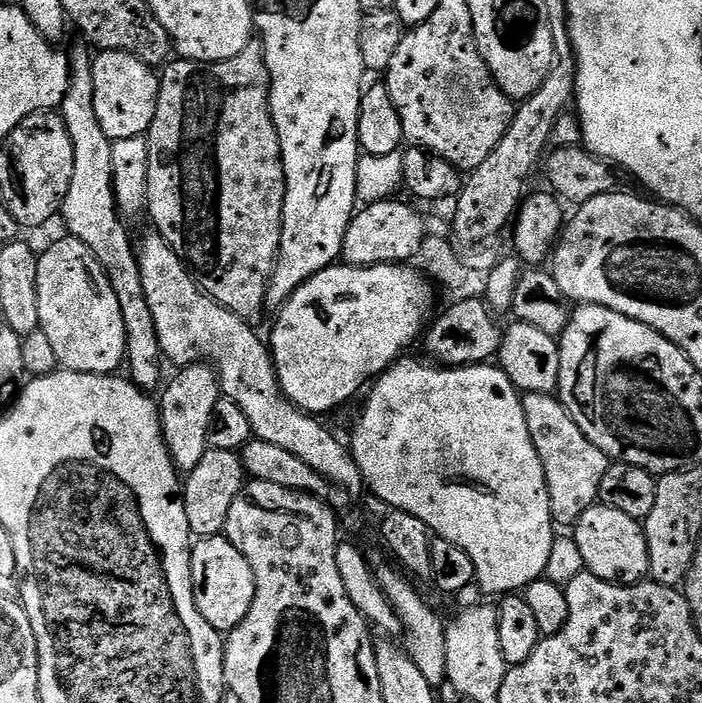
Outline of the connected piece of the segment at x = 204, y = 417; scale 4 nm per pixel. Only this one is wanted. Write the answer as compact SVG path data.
M207 363L189 364L168 385L163 385L164 397L159 397L160 425L170 458L181 473L187 474L202 460L202 454L209 450L206 430L210 426L210 410L222 398L220 380L215 368Z

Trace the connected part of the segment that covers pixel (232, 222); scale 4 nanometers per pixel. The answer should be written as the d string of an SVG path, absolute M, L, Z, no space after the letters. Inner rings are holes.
M253 38L238 54L229 60L213 64L199 64L196 60L183 58L173 59L163 69L160 76L160 93L158 94L158 110L154 110L154 122L150 122L146 139L148 142L148 195L146 197L147 215L152 215L155 231L178 254L178 258L196 277L201 292L214 298L226 310L238 314L238 318L256 322L266 312L268 284L272 281L272 271L276 269L276 256L280 253L280 239L284 225L284 199L286 198L286 178L284 163L280 149L280 135L274 126L274 118L270 110L268 95L270 94L270 74L266 70L264 45L259 39Z

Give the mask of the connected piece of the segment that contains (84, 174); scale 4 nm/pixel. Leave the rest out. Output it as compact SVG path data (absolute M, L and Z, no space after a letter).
M82 42L69 51L70 79L68 80L66 98L60 107L63 121L70 133L74 147L74 171L70 188L63 199L61 216L66 222L69 235L82 242L94 254L107 274L107 280L117 295L121 307L123 325L127 334L126 369L129 379L147 392L161 383L160 366L162 353L146 302L145 290L142 288L139 257L129 234L122 222L113 184L113 150L112 141L106 138L101 123L94 109L93 53Z

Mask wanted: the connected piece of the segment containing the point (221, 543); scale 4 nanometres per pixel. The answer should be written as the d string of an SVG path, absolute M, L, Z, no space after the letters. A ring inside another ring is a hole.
M223 535L205 536L193 543L190 578L194 602L210 626L227 634L244 621L256 593L254 570L250 570L250 562L246 562L246 558L242 558L240 551Z

